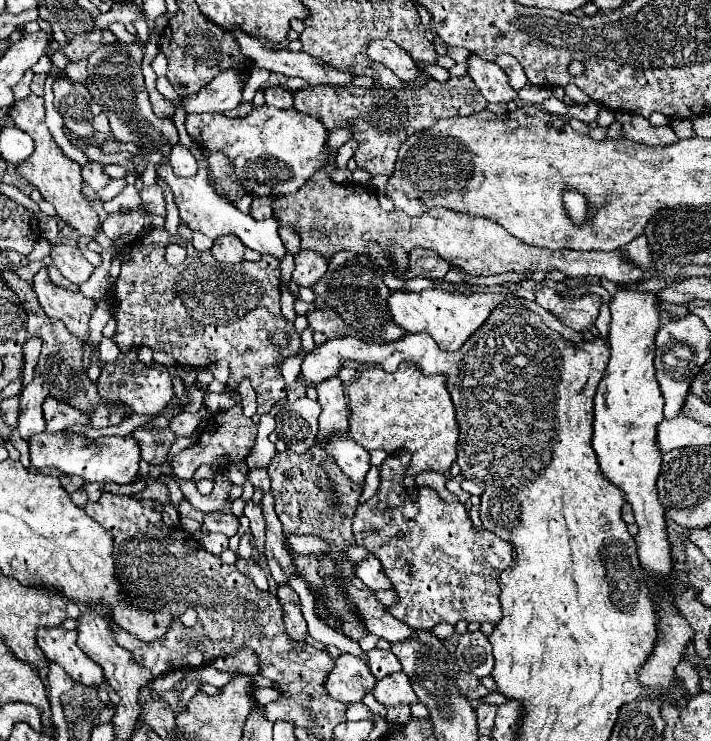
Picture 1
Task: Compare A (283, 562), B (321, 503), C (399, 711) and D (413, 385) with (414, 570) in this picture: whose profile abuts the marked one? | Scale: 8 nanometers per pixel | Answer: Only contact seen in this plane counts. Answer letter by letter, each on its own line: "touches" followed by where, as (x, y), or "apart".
A: apart
B: touches (351, 525)
C: apart
D: touches (404, 474)

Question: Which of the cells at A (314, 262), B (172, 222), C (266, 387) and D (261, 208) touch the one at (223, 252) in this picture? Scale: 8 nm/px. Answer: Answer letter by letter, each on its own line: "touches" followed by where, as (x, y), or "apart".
A: apart
B: apart
C: touches (233, 263)
D: apart

